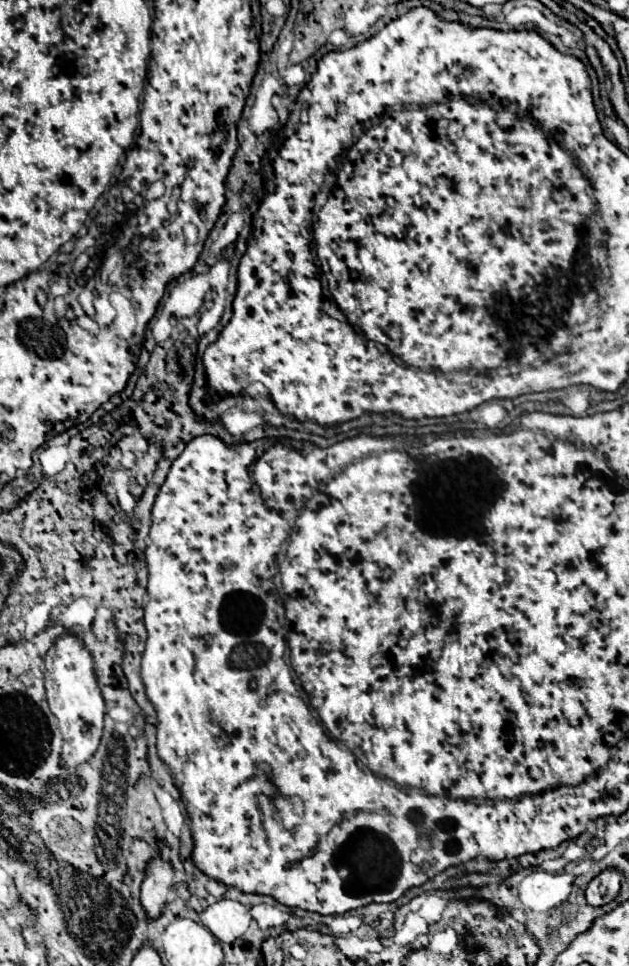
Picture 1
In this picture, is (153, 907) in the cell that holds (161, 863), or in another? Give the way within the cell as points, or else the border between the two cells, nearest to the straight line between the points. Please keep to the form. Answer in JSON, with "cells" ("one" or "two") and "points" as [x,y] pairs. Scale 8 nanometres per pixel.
{"cells":"one","points":[[155,891]]}

